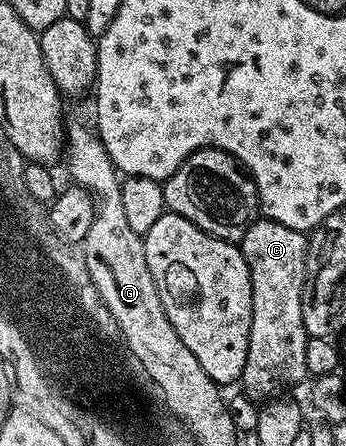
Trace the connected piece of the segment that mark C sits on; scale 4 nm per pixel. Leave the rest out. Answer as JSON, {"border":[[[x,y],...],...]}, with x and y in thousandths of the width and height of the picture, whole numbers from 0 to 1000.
{"border":[[[769,491],[737,493],[702,529],[697,556],[720,599],[731,697],[720,733],[720,796],[708,796],[697,863],[717,872],[711,879],[728,892],[789,892],[838,874],[829,872],[838,863],[890,852],[882,823],[890,751],[876,722],[890,538],[887,522],[847,518],[847,509]]]}

